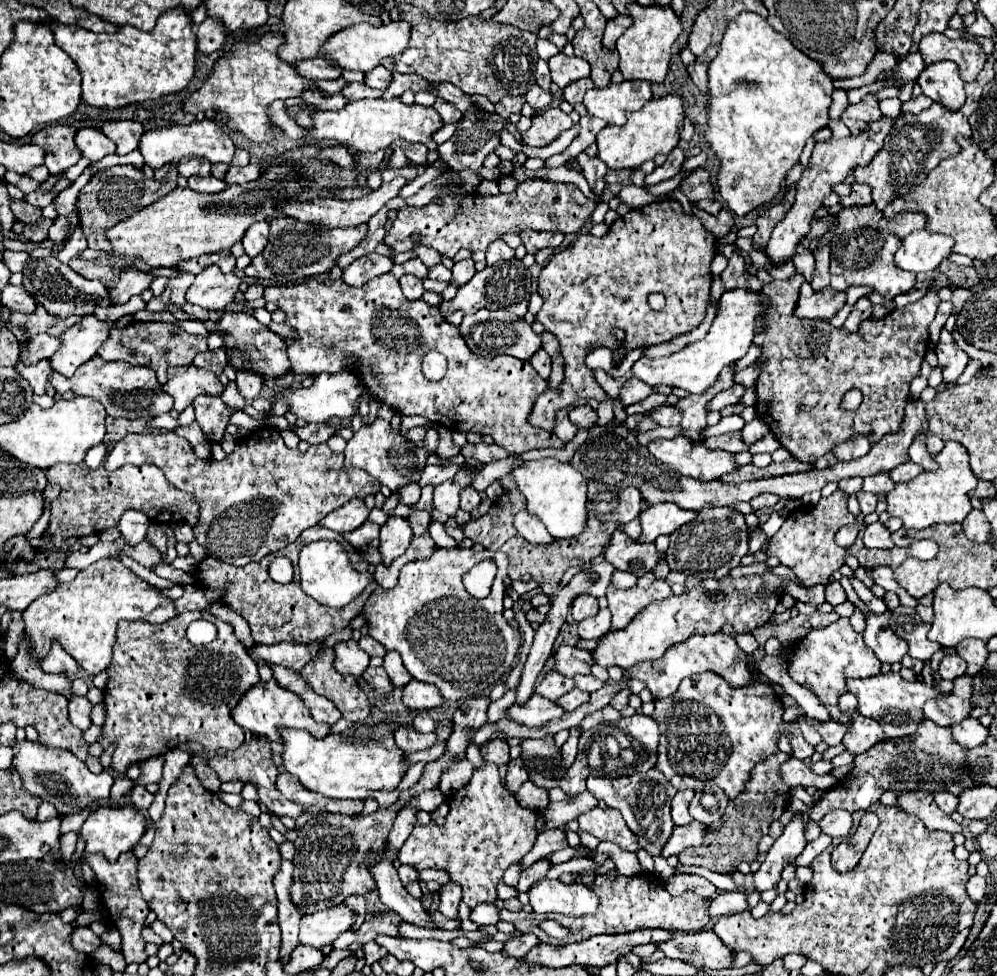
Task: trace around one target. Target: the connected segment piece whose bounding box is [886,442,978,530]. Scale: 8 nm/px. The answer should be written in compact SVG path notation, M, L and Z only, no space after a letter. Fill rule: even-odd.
M946 442L942 452L934 454L934 460L938 462L938 470L922 472L910 482L896 484L896 488L886 494L890 516L898 516L906 528L920 530L932 526L934 522L962 522L972 510L968 492L976 488L978 478L970 470L968 450L964 450L964 446L960 446L958 442Z

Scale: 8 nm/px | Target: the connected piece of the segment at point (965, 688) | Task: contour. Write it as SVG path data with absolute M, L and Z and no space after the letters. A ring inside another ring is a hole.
M964 674L956 680L952 680L954 688L950 694L946 694L944 698L936 698L932 700L932 708L924 708L924 718L936 722L938 726L952 726L960 720L964 720L968 716L968 712L972 710L970 704L970 696L972 696L972 684L970 684L970 676Z

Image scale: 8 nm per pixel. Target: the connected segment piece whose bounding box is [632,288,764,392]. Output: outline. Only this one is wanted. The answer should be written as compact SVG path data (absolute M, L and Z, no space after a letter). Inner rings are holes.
M744 288L724 292L718 300L718 306L720 306L720 310L716 312L716 318L704 340L692 342L686 348L682 348L680 352L674 352L664 358L646 358L644 356L638 362L634 362L632 376L640 378L648 386L666 384L666 386L674 386L674 388L684 388L686 392L704 392L706 388L710 388L716 382L716 378L720 376L724 366L730 366L732 362L740 360L748 352L752 338L756 334L754 320L756 320L756 316L760 316L764 312L760 292L748 292Z

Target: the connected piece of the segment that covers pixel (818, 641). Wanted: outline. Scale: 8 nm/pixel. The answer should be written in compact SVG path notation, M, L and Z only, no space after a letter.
M840 618L826 628L810 632L804 640L792 646L792 660L788 664L788 674L794 682L808 686L822 704L838 704L838 698L846 692L846 678L868 678L880 674L880 660L872 650L868 650L862 634L854 632L848 618Z

